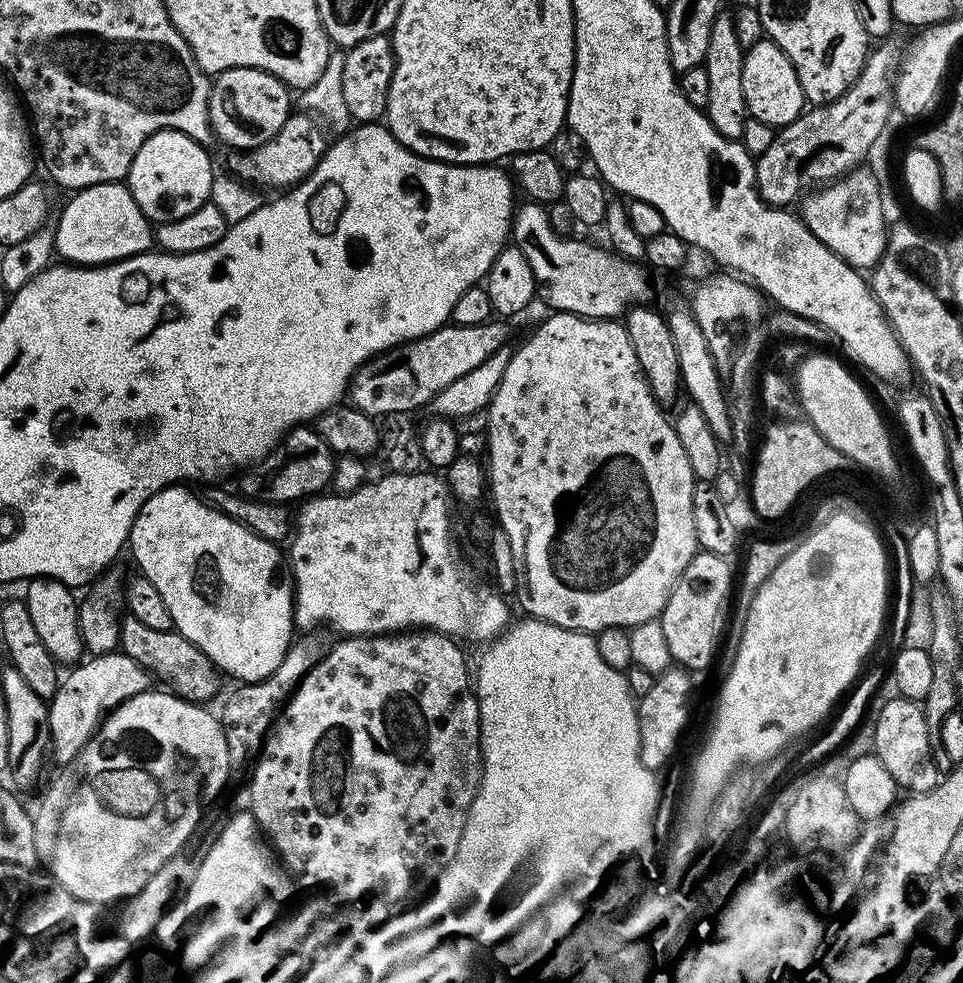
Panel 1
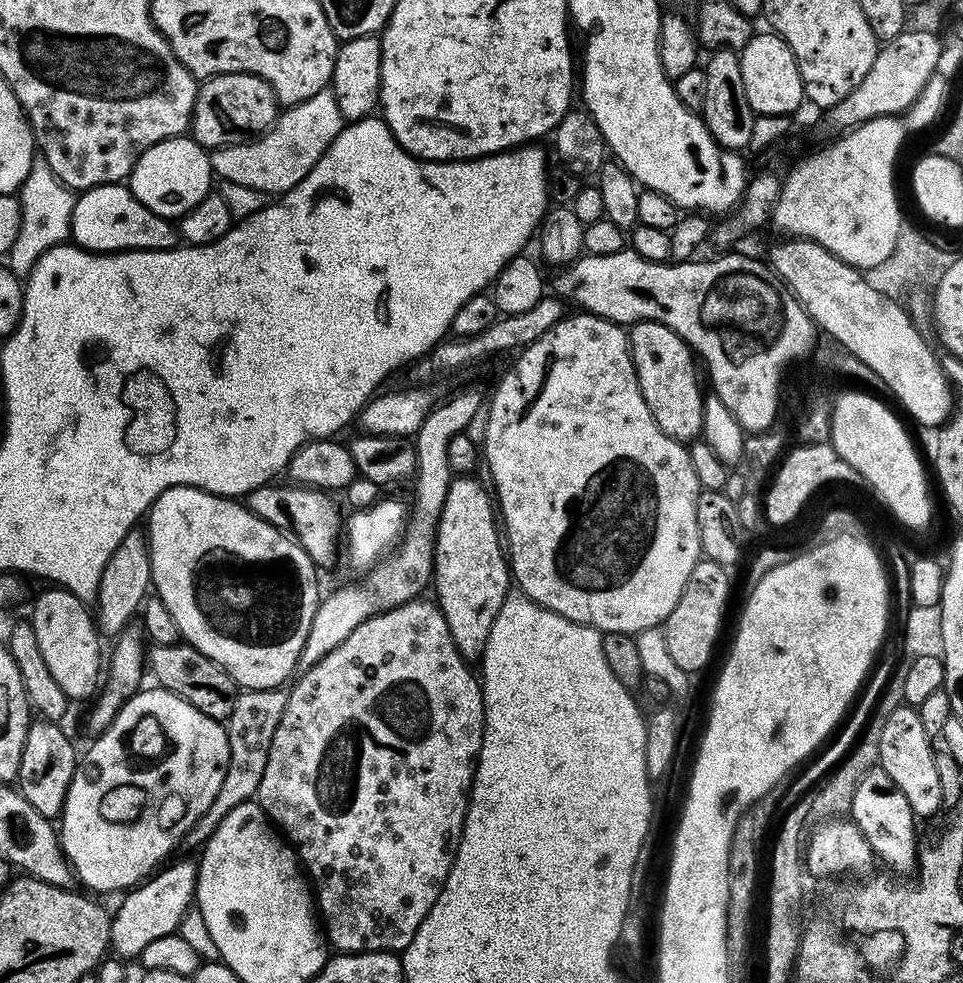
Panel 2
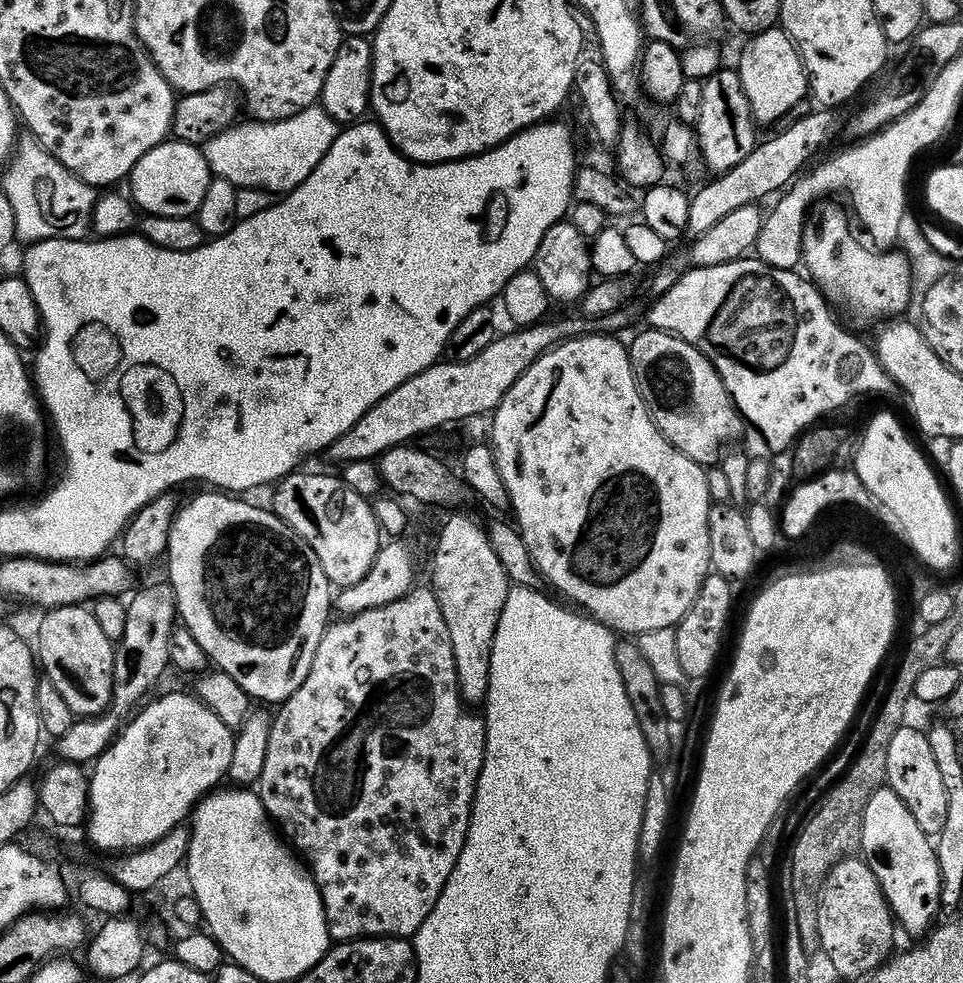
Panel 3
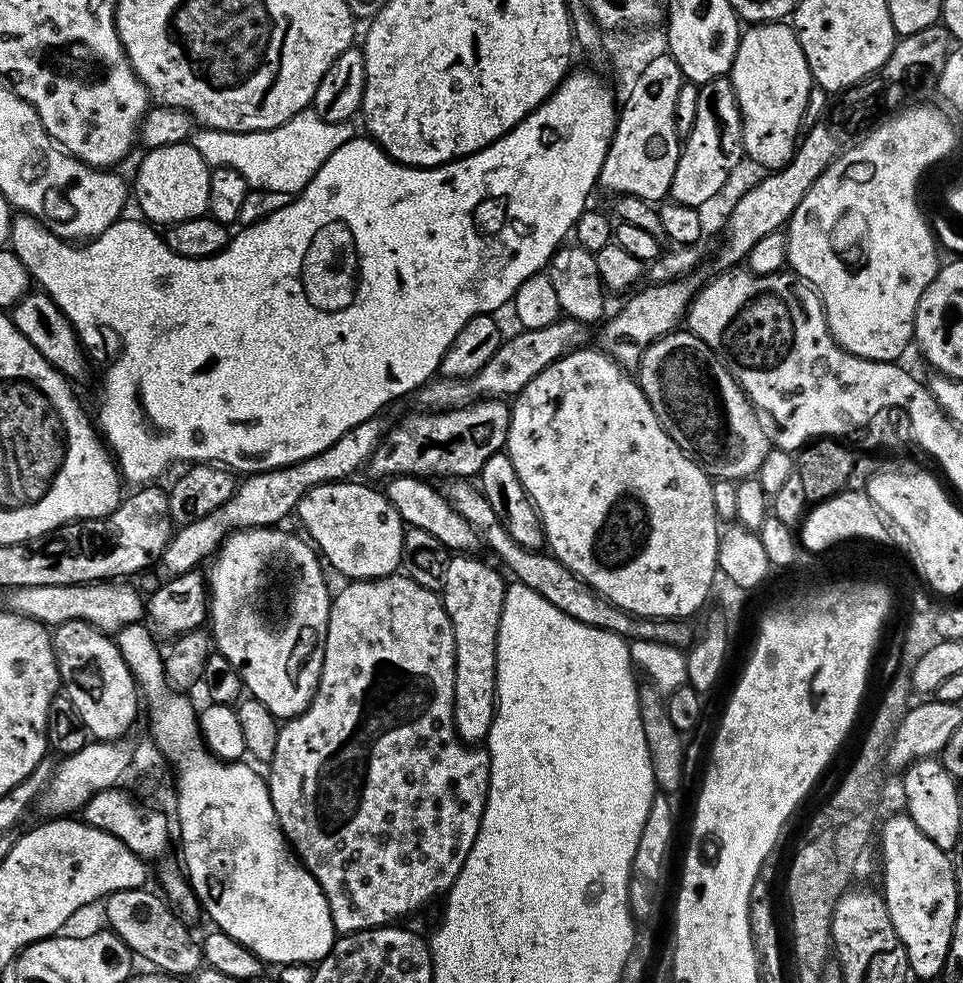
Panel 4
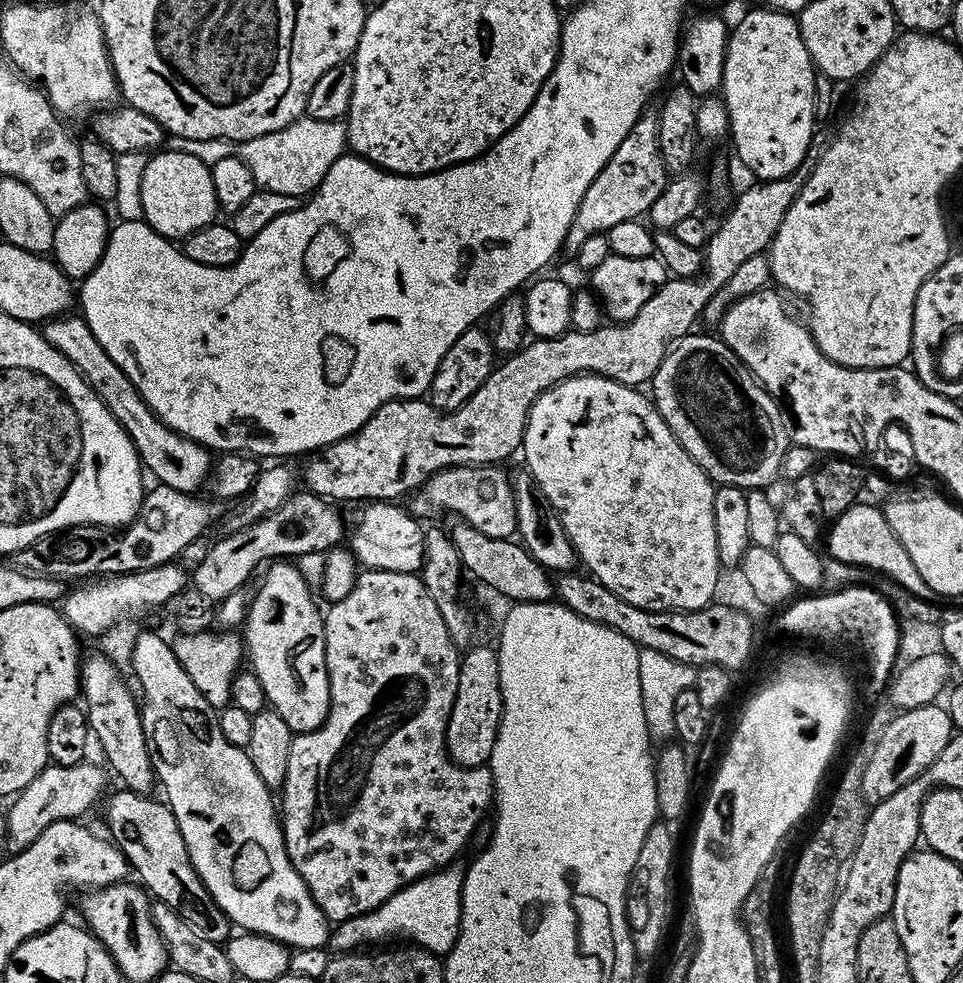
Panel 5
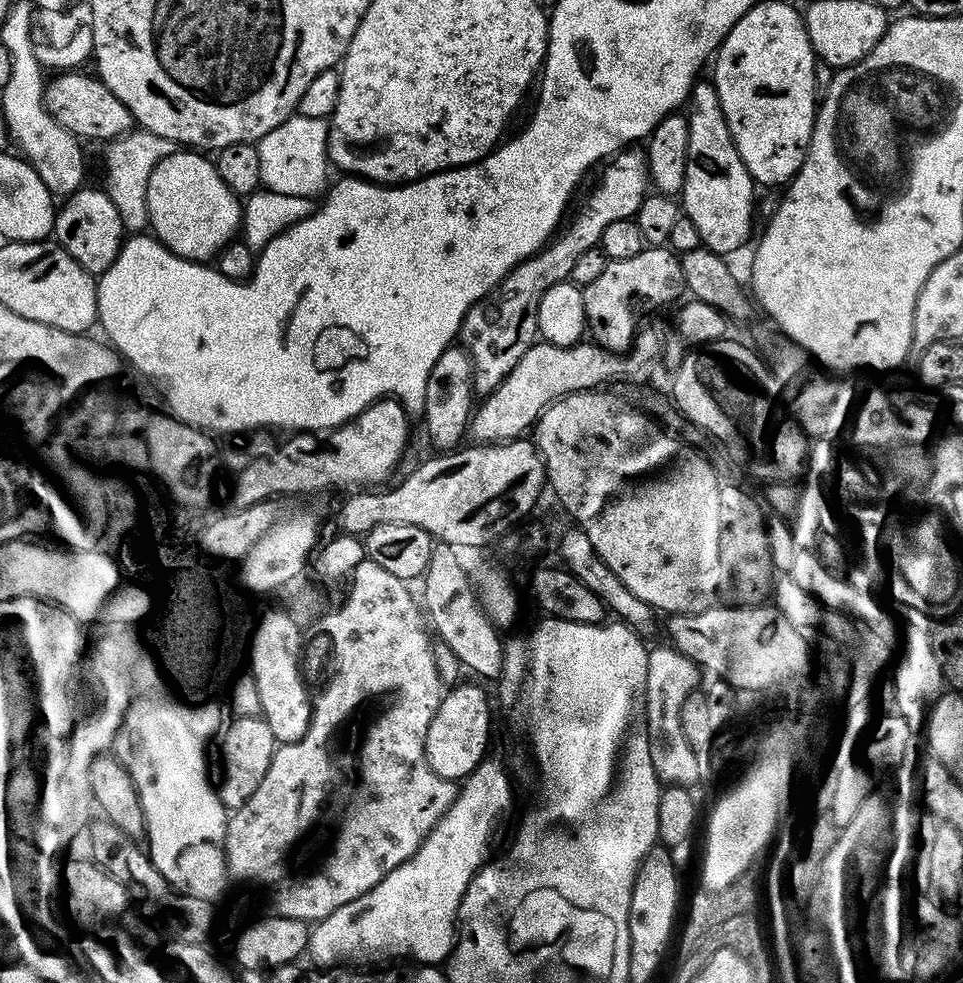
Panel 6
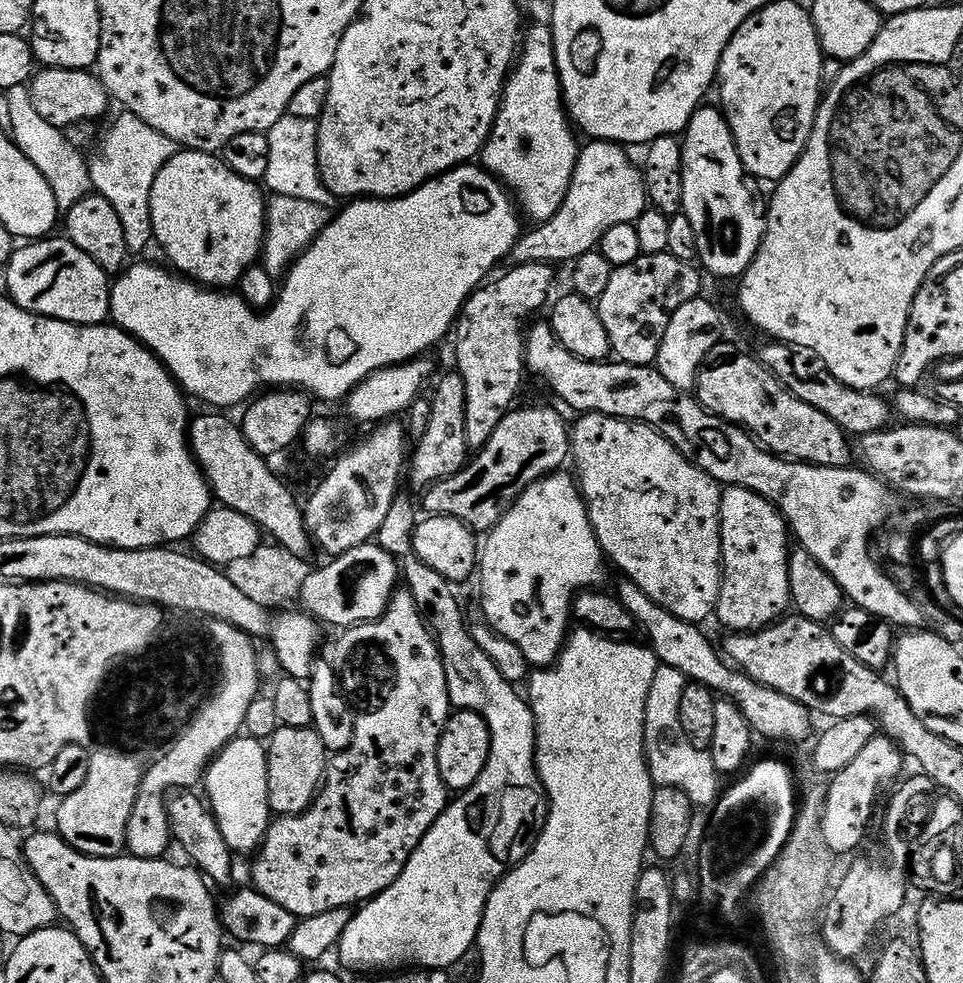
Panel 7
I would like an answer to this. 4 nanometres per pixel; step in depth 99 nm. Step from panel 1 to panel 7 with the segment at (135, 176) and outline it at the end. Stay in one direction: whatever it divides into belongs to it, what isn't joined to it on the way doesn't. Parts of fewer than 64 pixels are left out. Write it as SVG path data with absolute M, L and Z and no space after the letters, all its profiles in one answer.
M177 150L158 170L150 190L150 222L155 243L177 273L193 282L224 290L235 285L246 269L257 263L260 245L264 243L265 193L255 180L234 174L219 155L195 150Z

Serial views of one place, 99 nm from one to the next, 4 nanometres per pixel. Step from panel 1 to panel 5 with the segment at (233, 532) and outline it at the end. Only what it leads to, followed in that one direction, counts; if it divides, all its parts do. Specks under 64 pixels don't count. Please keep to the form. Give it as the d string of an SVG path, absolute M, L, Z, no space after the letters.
M276 562L267 569L264 581L254 588L254 595L248 605L248 613L242 625L243 646L250 671L256 675L264 691L264 699L271 711L277 712L290 726L293 733L313 732L324 725L328 717L330 686L324 653L324 617L322 608L316 605L304 576L292 562Z

